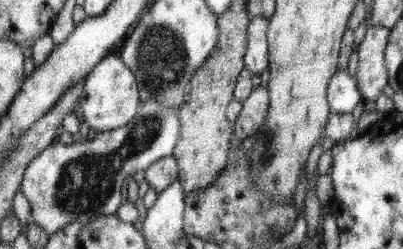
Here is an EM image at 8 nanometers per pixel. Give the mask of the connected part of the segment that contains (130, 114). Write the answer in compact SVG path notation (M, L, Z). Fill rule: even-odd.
M116 51L109 54L84 78L83 93L79 98L79 115L89 128L97 132L126 127L139 112L142 100L134 72L122 62Z

